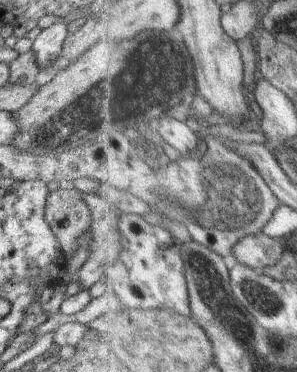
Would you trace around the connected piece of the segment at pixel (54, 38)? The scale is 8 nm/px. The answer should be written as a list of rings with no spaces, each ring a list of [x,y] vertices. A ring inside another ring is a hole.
[[[58,19],[52,26],[42,30],[36,40],[33,40],[31,50],[36,56],[39,69],[52,65],[56,56],[62,52],[62,44],[64,44],[68,34],[67,24],[62,22],[62,19]]]

